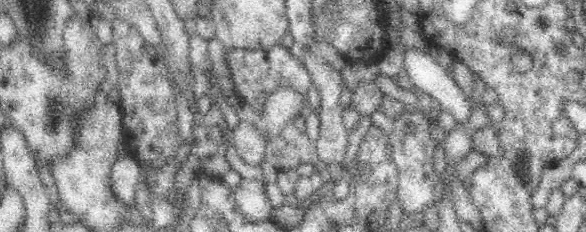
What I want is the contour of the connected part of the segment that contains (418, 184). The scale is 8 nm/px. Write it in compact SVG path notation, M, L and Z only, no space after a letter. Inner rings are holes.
M378 107L371 115L371 126L379 128L384 134L387 143L391 146L393 161L397 166L397 180L399 181L397 198L399 199L399 211L422 215L432 211L434 198L434 173L433 156L437 144L429 137L428 123L430 119L423 115L417 108L409 112L402 110L398 116L390 117L382 107ZM414 122L417 131L414 135L406 133L406 123Z

